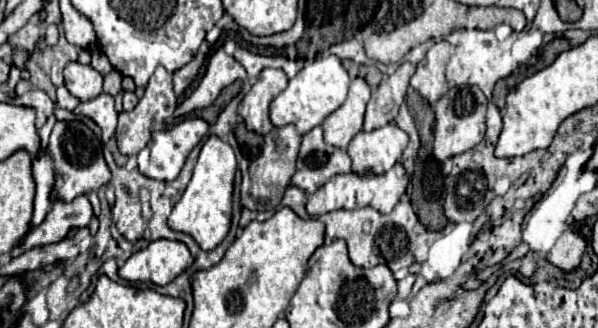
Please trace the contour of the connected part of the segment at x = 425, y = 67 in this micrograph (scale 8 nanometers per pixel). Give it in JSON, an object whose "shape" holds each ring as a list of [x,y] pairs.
{"shape":[[[446,40],[436,42],[426,58],[418,64],[414,76],[410,78],[410,86],[420,92],[422,98],[426,98],[432,106],[442,98],[442,94],[448,92],[448,82],[444,76],[446,64],[450,60],[450,44]]]}

